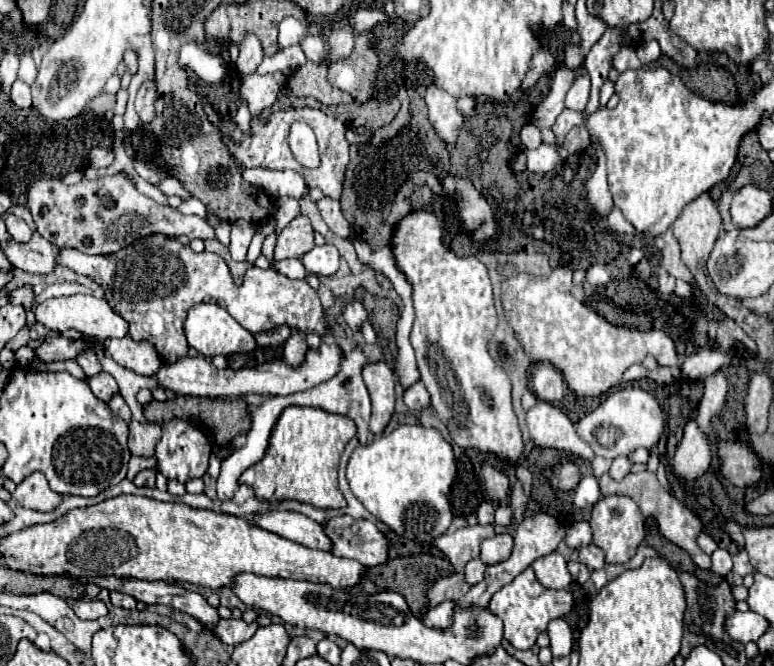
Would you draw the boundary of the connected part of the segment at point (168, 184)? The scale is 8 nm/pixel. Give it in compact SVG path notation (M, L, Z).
M167 177L167 179L163 179L159 185L157 185L163 193L167 193L167 195L179 195L181 199L191 199L193 195L175 179L175 177Z

